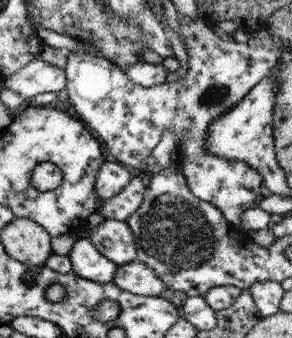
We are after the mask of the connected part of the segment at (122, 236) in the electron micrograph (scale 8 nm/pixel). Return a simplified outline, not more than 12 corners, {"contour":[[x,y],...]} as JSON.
{"contour":[[104,219],[88,238],[116,265],[136,260],[125,221]]}

